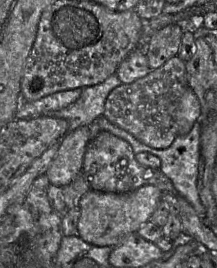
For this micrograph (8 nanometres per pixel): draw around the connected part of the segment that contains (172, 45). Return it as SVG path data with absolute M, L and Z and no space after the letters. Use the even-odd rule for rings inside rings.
M169 24L156 30L147 44L147 60L151 70L161 67L167 60L177 56L183 29L178 24Z

